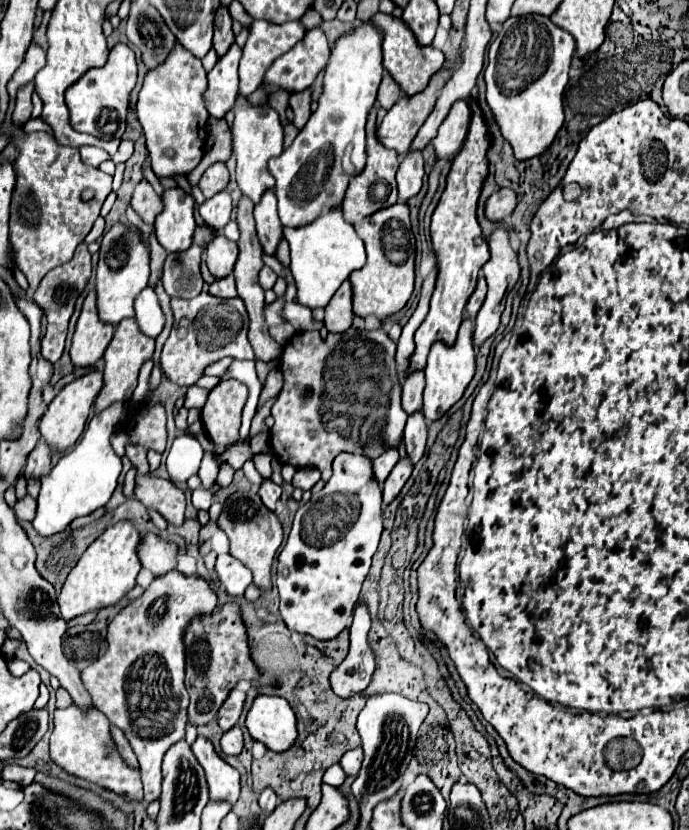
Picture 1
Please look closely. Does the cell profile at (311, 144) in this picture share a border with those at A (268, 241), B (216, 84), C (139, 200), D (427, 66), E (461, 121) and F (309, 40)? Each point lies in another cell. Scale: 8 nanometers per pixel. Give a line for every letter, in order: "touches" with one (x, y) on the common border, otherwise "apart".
A: touches (276, 206)
B: apart
C: apart
D: touches (381, 43)
E: apart
F: touches (327, 58)

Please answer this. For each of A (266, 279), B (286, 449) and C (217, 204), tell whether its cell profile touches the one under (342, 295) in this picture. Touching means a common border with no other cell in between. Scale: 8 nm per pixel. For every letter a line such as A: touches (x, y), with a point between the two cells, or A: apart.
A: apart
B: touches (340, 331)
C: apart

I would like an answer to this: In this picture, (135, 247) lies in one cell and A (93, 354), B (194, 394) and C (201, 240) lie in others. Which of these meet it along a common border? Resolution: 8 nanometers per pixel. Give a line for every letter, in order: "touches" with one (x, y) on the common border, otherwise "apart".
A: touches (97, 311)
B: apart
C: apart

